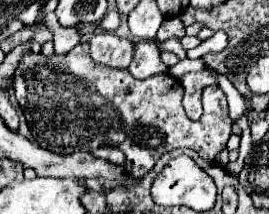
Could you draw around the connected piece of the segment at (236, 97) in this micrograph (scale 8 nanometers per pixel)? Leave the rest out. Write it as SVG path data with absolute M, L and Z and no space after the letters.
M209 70L209 72L217 76L219 88L225 90L225 96L227 96L227 102L229 102L229 116L233 118L233 122L237 122L239 118L247 116L247 114L249 114L249 108L245 106L245 100L243 100L243 96L235 90L235 86L233 86L225 76L221 76L221 74L213 72L213 70Z

